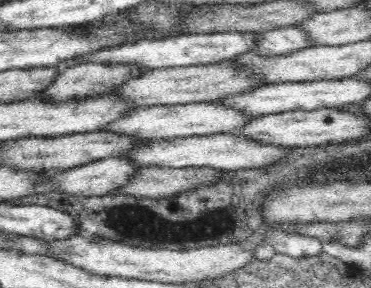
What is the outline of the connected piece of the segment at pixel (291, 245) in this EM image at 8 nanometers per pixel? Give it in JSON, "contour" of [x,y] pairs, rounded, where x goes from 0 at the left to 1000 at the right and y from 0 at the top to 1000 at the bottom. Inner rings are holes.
{"contour":[[[714,799],[717,840],[744,861],[744,878],[771,882],[790,896],[846,892],[868,878],[868,840],[849,823],[814,819],[755,799]]]}

